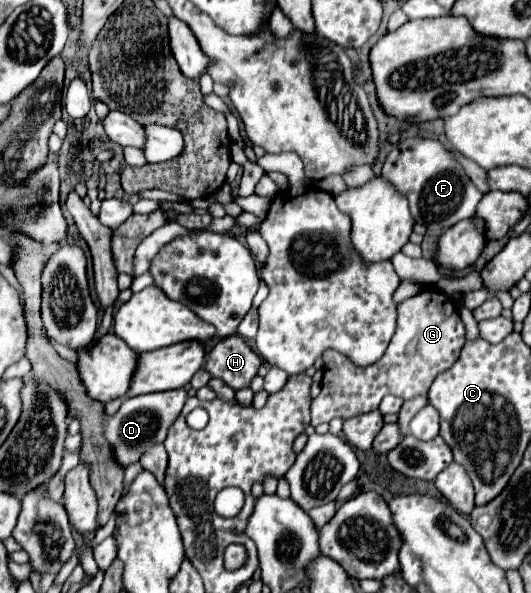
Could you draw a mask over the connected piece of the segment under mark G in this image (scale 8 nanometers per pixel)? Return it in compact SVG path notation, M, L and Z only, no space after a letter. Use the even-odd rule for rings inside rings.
M425 286L419 294L403 300L397 308L397 330L381 360L367 368L355 366L335 350L323 352L325 372L321 392L311 400L311 426L327 424L333 418L351 418L377 410L383 396L393 394L403 400L427 396L433 378L447 370L465 342L465 324L455 302L435 286Z

